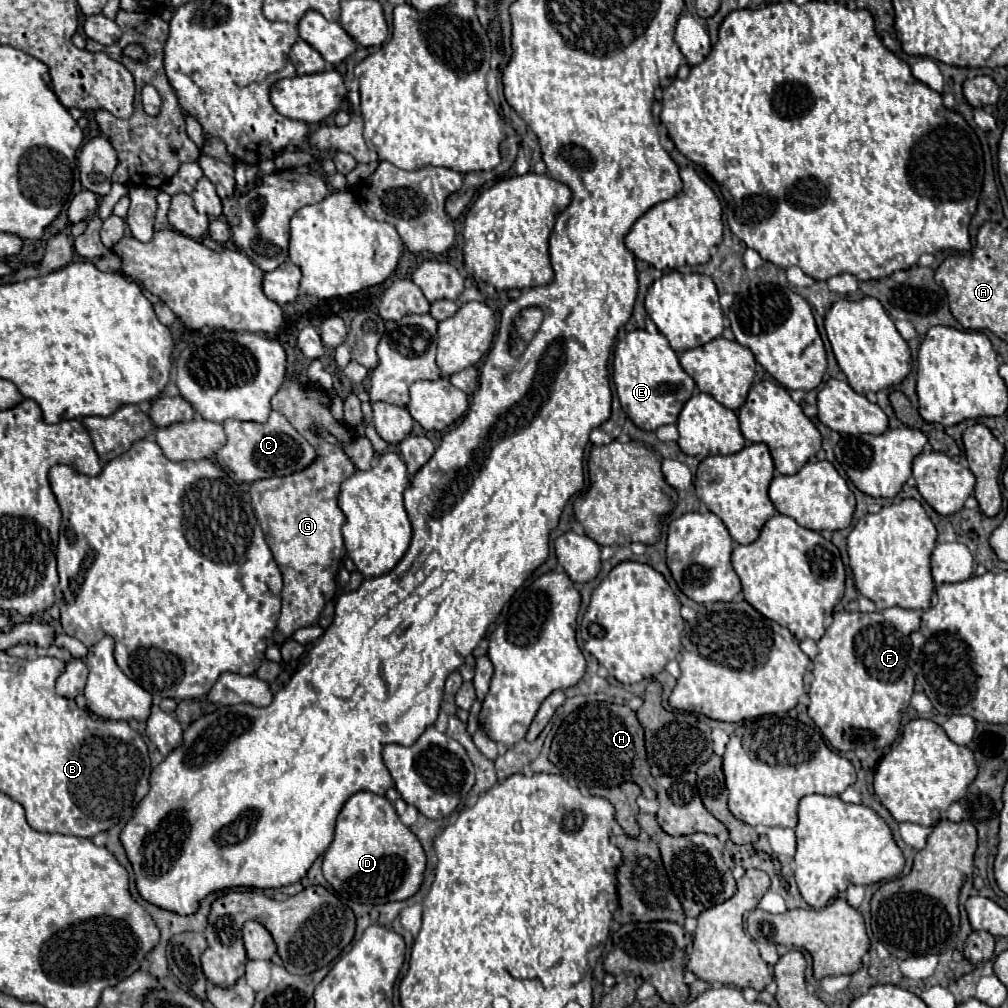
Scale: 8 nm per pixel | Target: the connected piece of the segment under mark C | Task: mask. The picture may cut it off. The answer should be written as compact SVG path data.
M270 414L268 422L240 422L240 420L224 420L226 444L216 452L218 464L232 472L238 482L256 482L270 476L286 476L306 468L314 458L314 448L290 426L290 422L282 414Z

